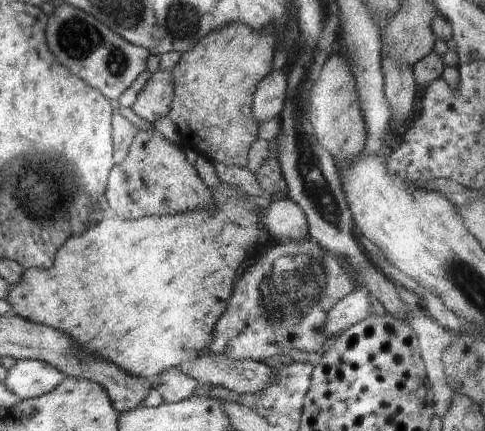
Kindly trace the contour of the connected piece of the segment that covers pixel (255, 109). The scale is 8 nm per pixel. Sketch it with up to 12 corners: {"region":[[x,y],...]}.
{"region":[[272,70],[253,95],[252,119],[279,117],[288,70]]}

